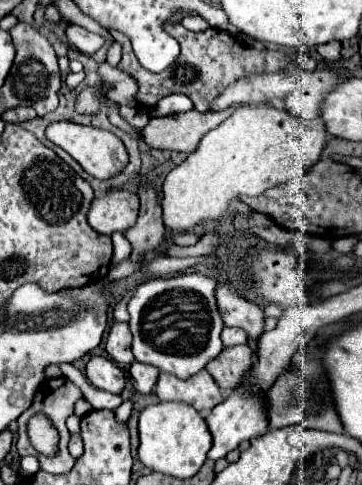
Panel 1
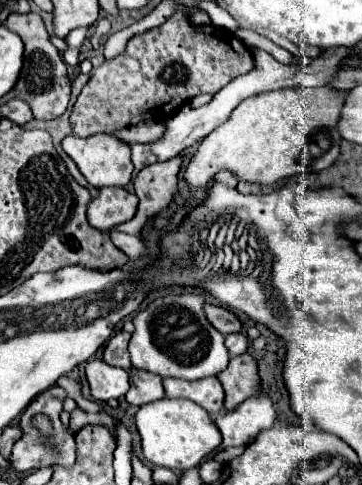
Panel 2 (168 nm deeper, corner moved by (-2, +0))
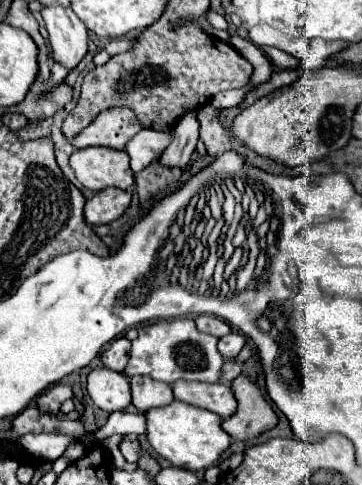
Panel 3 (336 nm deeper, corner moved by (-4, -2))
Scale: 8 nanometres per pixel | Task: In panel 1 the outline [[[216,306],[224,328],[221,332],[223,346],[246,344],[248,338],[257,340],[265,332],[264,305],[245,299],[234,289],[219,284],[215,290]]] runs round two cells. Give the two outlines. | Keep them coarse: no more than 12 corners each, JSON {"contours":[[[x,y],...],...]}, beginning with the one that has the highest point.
{"contours":[[[219,284],[216,306],[225,327],[257,340],[265,332],[264,305]],[[224,326],[224,348],[246,344],[249,336],[237,327]]]}

